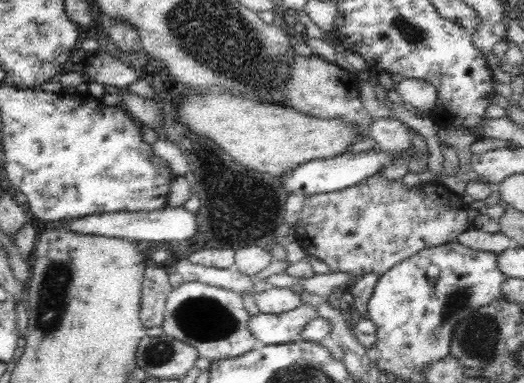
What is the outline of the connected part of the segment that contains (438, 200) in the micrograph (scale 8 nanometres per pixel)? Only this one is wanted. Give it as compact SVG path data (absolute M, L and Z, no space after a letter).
M379 171L345 190L307 197L300 219L296 222L296 240L306 255L325 262L331 272L346 272L354 277L369 273L381 275L399 261L425 248L457 241L462 232L472 228L468 208L469 204L443 183L429 182L405 187L401 179L389 180Z

